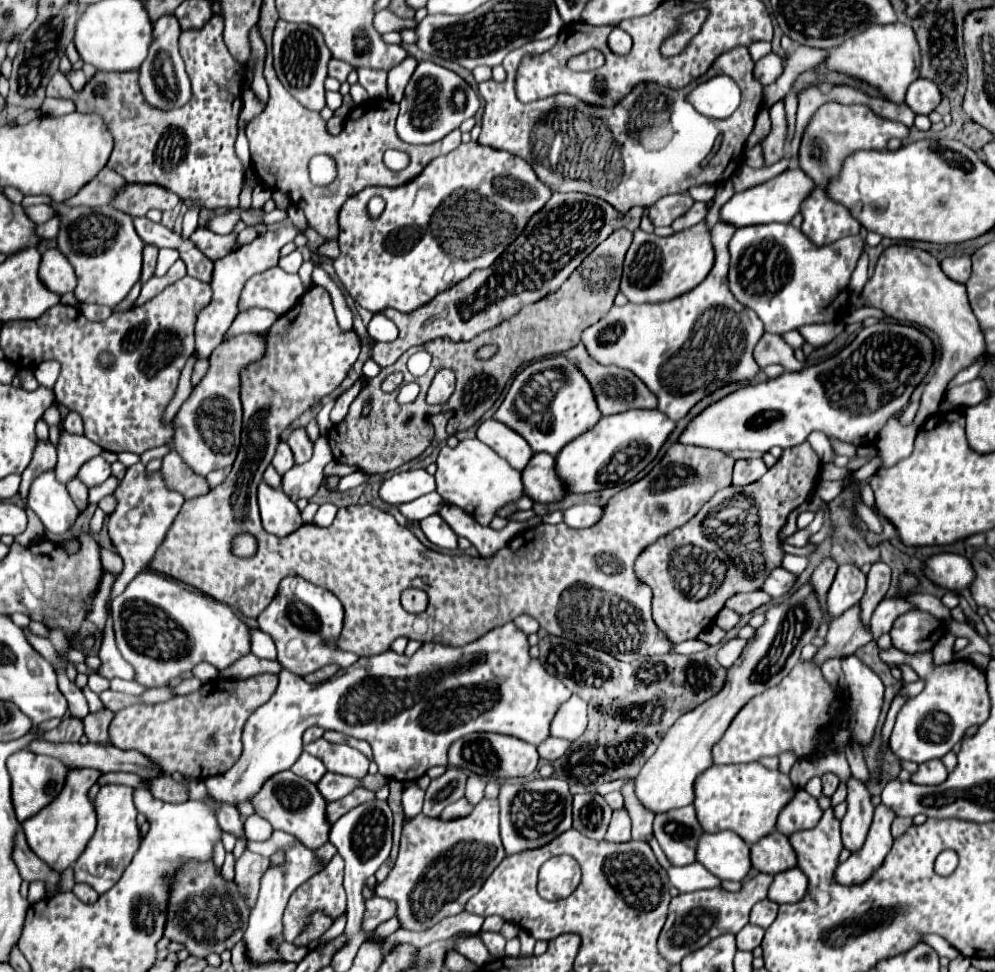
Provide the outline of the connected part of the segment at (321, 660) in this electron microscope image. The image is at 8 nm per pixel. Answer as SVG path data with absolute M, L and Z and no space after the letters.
M284 578L270 606L256 620L258 628L272 636L278 648L278 662L298 676L306 676L328 664L348 668L358 660L356 654L338 650L338 636L344 626L344 608L340 600L332 592L314 586L304 578Z

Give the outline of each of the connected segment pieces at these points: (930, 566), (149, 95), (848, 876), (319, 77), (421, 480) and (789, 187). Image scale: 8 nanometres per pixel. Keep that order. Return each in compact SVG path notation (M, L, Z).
M952 552L930 556L924 572L932 582L946 590L964 590L974 582L974 566L970 566L970 560Z
M166 14L154 22L154 44L150 46L148 58L140 66L140 86L144 98L158 108L178 108L190 100L190 80L184 70L182 56L178 54L180 26L174 14Z
M876 806L874 820L868 832L868 838L864 846L854 852L846 862L838 864L834 880L840 886L856 886L867 880L873 872L882 866L886 854L892 848L892 836L890 836L890 824L894 820L894 812L890 812L886 806Z
M278 20L274 30L274 68L280 78L280 82L286 86L286 90L306 108L320 112L326 106L324 100L324 80L326 80L326 66L330 56L330 50L326 48L322 34L310 26L310 24L292 24L286 20Z
M406 470L394 474L390 480L382 484L380 498L388 504L400 506L434 490L436 490L434 476L430 476L426 470Z
M788 168L776 178L762 182L754 188L748 188L740 194L734 194L724 206L722 206L722 220L730 222L734 226L750 226L750 224L768 224L768 222L790 222L802 208L802 202L814 192L814 180L810 180L802 170Z

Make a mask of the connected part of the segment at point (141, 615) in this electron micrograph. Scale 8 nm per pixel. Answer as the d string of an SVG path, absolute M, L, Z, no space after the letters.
M140 572L130 586L124 588L120 596L114 598L114 634L116 634L116 646L122 654L122 658L134 668L134 682L142 684L144 688L158 688L166 686L170 680L190 672L196 664L200 662L210 662L218 670L224 670L230 666L234 660L242 658L244 654L250 652L250 638L248 638L248 626L236 616L236 612L228 606L222 604L198 590L186 588L180 582L162 576L158 572Z

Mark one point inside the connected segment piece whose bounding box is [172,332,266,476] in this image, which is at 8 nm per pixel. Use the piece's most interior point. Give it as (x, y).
(207, 428)

